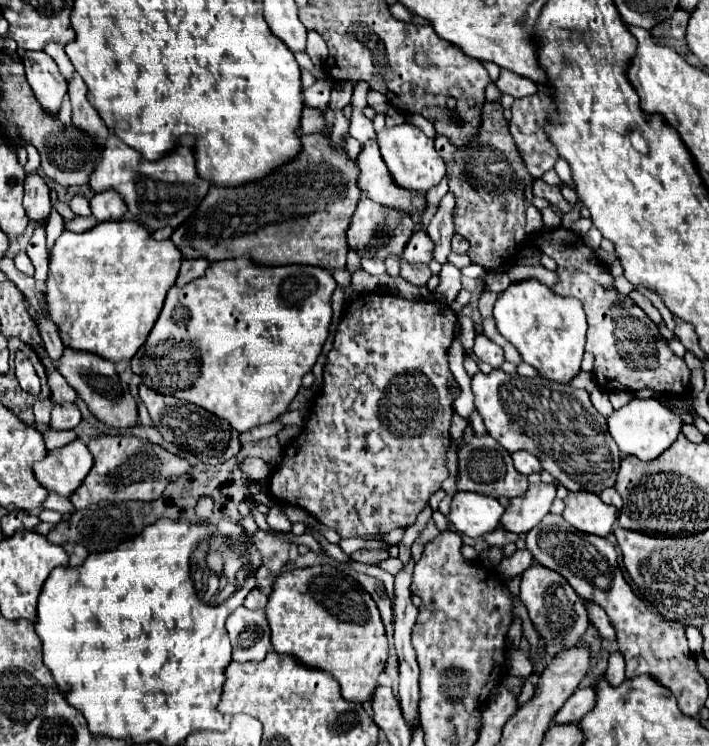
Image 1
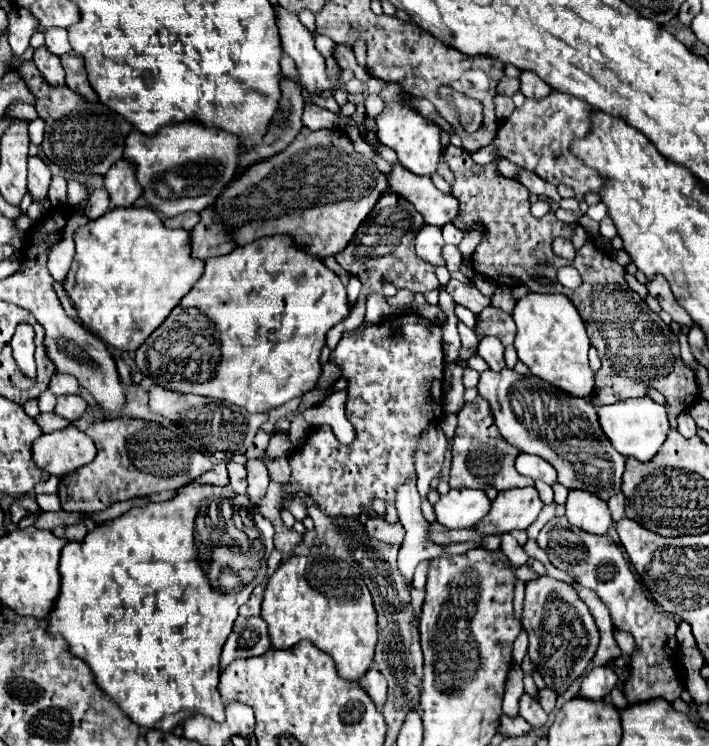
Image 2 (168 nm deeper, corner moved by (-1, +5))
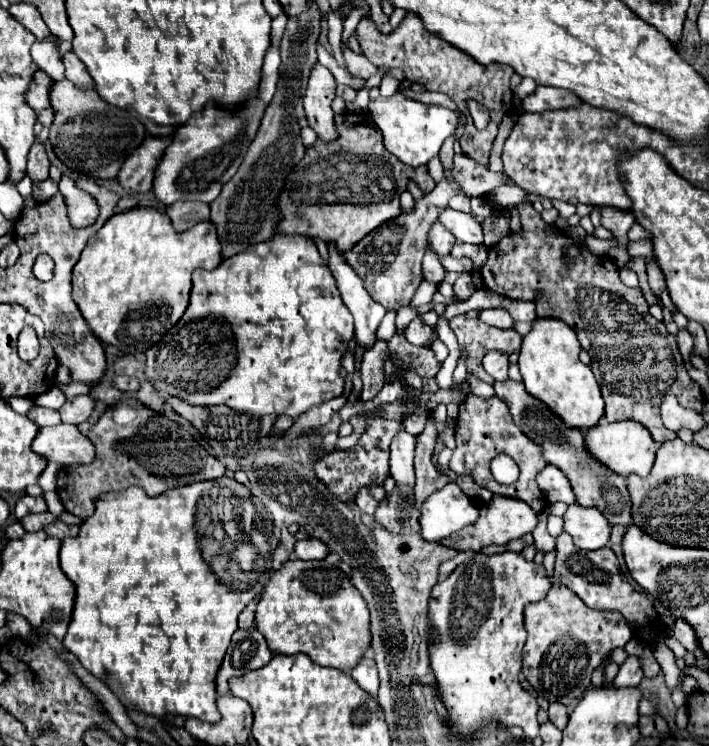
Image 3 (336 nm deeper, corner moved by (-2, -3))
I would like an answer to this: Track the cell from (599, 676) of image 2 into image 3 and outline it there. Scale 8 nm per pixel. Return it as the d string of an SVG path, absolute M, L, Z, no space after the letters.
M627 656L627 660L621 664L619 674L613 682L613 686L621 688L621 686L637 686L643 680L643 670L641 670L641 662L637 656Z

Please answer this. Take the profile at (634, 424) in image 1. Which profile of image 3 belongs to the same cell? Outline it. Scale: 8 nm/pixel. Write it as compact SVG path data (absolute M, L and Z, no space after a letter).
M603 422L597 428L593 428L591 432L585 432L583 438L585 438L587 452L595 460L599 460L603 466L607 466L613 474L647 476L651 472L651 466L655 462L657 444L655 444L655 440L651 440L651 434L639 422L615 422L615 424Z

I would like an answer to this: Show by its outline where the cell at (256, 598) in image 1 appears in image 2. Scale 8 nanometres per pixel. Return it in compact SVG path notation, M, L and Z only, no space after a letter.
M252 594L250 600L240 608L240 614L242 616L258 616L260 614L260 604L262 604L262 598Z

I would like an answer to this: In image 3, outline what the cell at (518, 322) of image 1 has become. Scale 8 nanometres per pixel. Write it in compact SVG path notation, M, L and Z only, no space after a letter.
M535 320L531 332L523 338L519 368L527 392L547 404L547 408L559 416L567 428L589 430L599 424L605 414L605 402L601 398L599 384L589 366L579 360L581 344L577 334L559 320Z

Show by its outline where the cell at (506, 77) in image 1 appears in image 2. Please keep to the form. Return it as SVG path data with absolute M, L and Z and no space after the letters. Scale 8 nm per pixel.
M522 72L520 74L520 92L526 96L526 98L542 98L542 96L548 96L550 94L550 86L542 80L538 80L538 76L534 76L534 72Z

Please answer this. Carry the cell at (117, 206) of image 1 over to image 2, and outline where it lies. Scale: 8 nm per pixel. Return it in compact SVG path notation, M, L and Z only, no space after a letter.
M120 160L110 168L110 172L104 176L104 188L110 196L112 208L118 206L132 206L134 200L138 198L138 184L134 184L134 170Z

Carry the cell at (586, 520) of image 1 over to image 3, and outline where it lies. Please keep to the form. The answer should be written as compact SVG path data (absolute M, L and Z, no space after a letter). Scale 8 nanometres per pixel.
M571 504L565 512L565 532L573 536L579 550L599 550L609 544L611 526L597 508Z

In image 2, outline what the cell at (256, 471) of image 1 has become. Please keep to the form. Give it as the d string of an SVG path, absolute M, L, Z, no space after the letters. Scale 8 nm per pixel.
M272 436L270 446L266 450L266 460L276 460L280 456L288 456L294 450L288 436Z

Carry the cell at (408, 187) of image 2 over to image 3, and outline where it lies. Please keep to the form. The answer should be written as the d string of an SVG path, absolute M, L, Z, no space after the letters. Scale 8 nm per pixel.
M445 208L439 216L439 220L443 222L445 228L451 230L451 234L461 240L461 242L469 242L469 244L483 244L483 230L481 224L471 216L471 214L463 214L451 208Z

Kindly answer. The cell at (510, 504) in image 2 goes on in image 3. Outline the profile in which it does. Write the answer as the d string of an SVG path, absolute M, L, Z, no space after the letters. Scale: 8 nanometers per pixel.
M493 496L489 502L479 504L479 516L471 526L451 534L449 538L441 540L441 544L455 548L457 552L467 552L467 550L479 552L491 544L507 544L511 540L517 540L517 538L525 536L527 532L531 532L535 528L535 524L537 524L537 514L531 512L531 508L527 508L527 504L523 504L515 498Z

